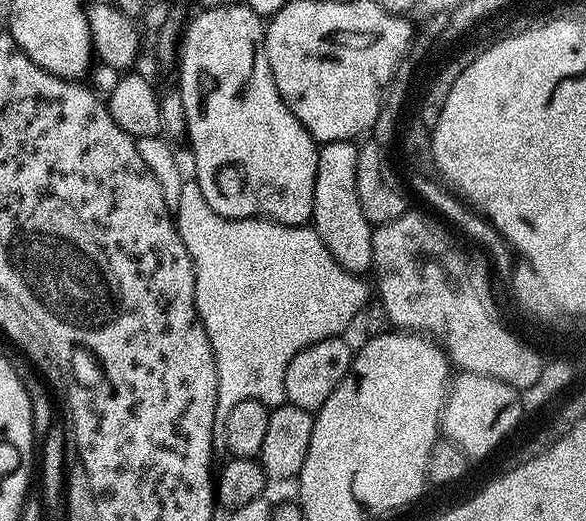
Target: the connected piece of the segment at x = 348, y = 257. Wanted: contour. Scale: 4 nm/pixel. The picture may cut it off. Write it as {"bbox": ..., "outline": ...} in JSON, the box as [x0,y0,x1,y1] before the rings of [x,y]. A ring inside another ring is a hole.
{"bbox":[311,140,372,274],"outline":[[[352,140],[323,145],[318,151],[318,170],[314,182],[311,223],[322,238],[326,250],[348,272],[364,274],[372,268],[372,230],[362,206],[358,206],[356,175],[359,147]]]}

